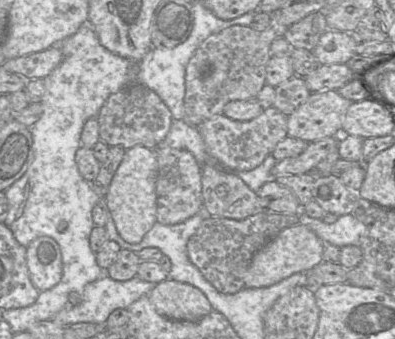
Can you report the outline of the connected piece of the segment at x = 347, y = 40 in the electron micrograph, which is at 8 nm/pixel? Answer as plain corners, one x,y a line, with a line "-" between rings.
328,29
311,51
320,65
345,64
355,55
351,35
347,32

